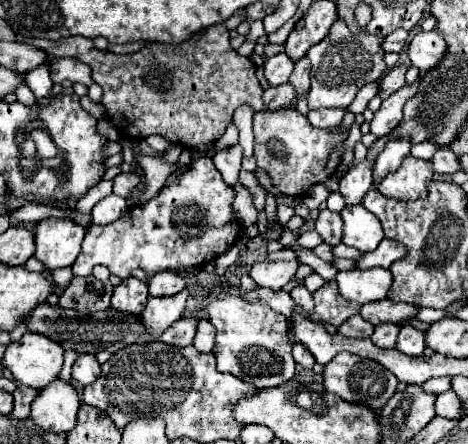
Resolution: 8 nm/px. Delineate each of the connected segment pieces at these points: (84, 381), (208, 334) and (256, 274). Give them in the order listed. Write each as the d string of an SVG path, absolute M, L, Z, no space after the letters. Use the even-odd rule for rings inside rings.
M79 355L73 363L73 381L79 385L89 385L93 383L101 373L101 367L95 359L95 355Z
M201 319L199 321L199 327L197 327L197 335L195 335L195 349L199 353L209 353L213 351L213 345L215 345L215 333L213 333L213 325L211 321L207 319Z
M261 261L251 267L251 277L257 285L279 291L293 279L297 267L297 261Z

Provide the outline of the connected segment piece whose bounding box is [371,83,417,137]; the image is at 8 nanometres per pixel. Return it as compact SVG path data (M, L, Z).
M417 83L413 85L405 85L403 89L399 89L397 93L393 93L389 99L385 99L379 107L379 111L373 113L373 121L371 121L371 133L375 137L381 137L385 133L391 133L391 129L401 121L403 117L403 105L409 97L413 97L413 93L417 91Z

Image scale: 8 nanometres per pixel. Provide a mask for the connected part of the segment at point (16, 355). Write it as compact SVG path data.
M25 333L21 341L7 345L3 365L19 383L45 389L61 371L63 349L47 337Z

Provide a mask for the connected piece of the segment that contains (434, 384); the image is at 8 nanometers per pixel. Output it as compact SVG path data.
M433 377L431 381L425 381L421 387L423 391L429 391L429 393L443 393L451 389L451 377Z

